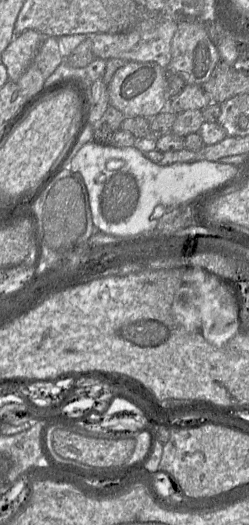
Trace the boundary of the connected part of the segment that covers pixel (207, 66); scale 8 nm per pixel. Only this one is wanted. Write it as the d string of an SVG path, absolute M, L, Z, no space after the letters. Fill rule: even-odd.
M200 19L180 20L171 41L171 61L165 70L180 75L186 84L202 85L220 62L217 46Z

